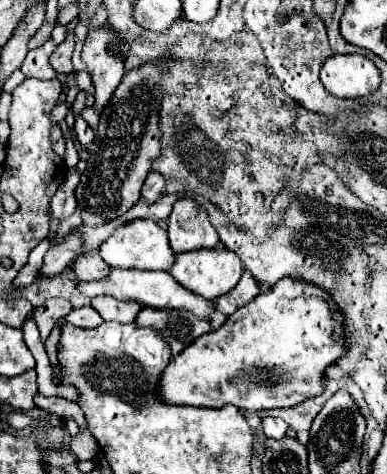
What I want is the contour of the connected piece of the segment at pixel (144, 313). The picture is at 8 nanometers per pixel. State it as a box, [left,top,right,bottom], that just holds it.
[135,308,211,356]

